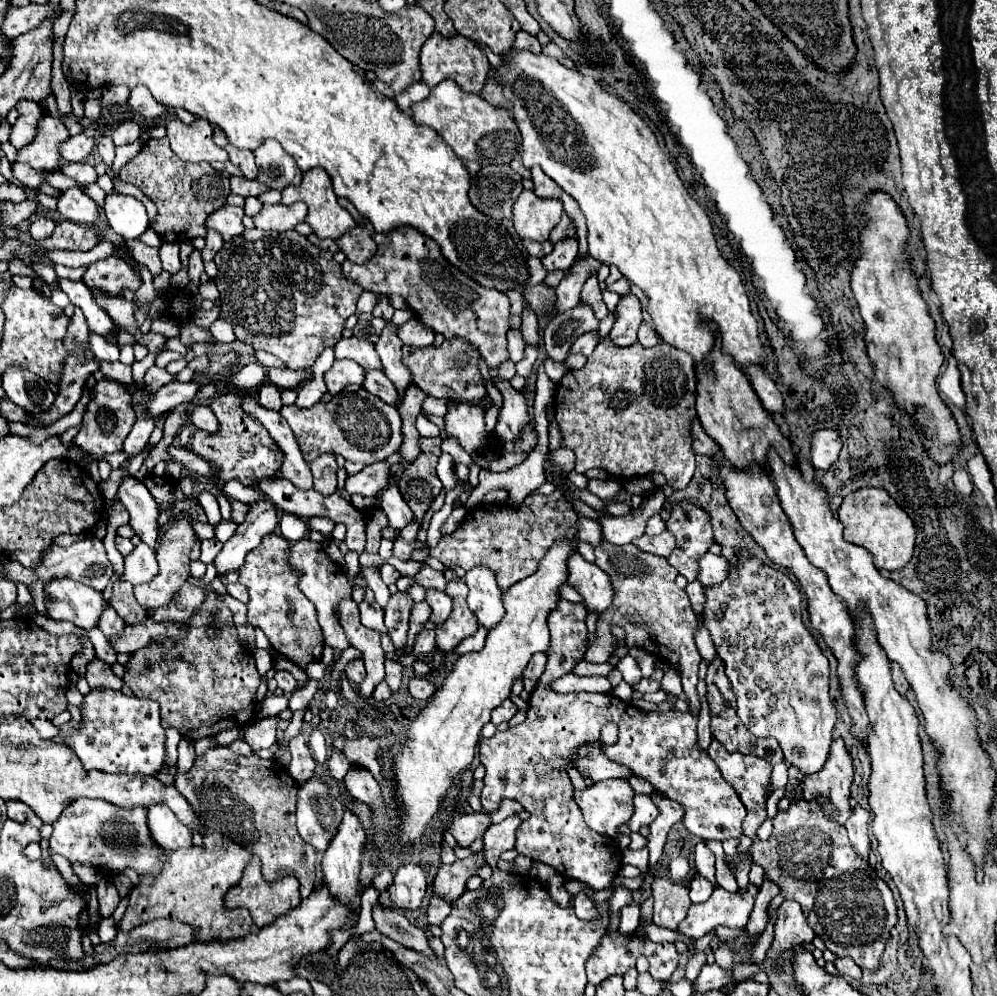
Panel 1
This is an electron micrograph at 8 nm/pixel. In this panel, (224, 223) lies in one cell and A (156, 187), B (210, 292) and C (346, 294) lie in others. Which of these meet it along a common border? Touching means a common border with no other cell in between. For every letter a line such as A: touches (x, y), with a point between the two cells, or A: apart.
A: touches (210, 214)
B: apart
C: touches (235, 236)

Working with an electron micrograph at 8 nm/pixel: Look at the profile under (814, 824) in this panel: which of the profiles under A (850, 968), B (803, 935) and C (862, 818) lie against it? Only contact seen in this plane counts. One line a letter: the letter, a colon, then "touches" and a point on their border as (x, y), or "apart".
A: touches (852, 960)
B: touches (803, 913)
C: touches (852, 847)

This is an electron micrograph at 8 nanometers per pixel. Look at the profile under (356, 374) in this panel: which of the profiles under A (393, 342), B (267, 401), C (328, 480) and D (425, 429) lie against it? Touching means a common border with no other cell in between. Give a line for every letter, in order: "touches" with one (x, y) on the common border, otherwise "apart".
A: apart
B: apart
C: apart
D: apart

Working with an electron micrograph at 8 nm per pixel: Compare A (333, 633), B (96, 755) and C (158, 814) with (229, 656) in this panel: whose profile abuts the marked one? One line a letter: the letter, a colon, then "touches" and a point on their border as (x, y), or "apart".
A: apart
B: touches (159, 708)
C: apart

